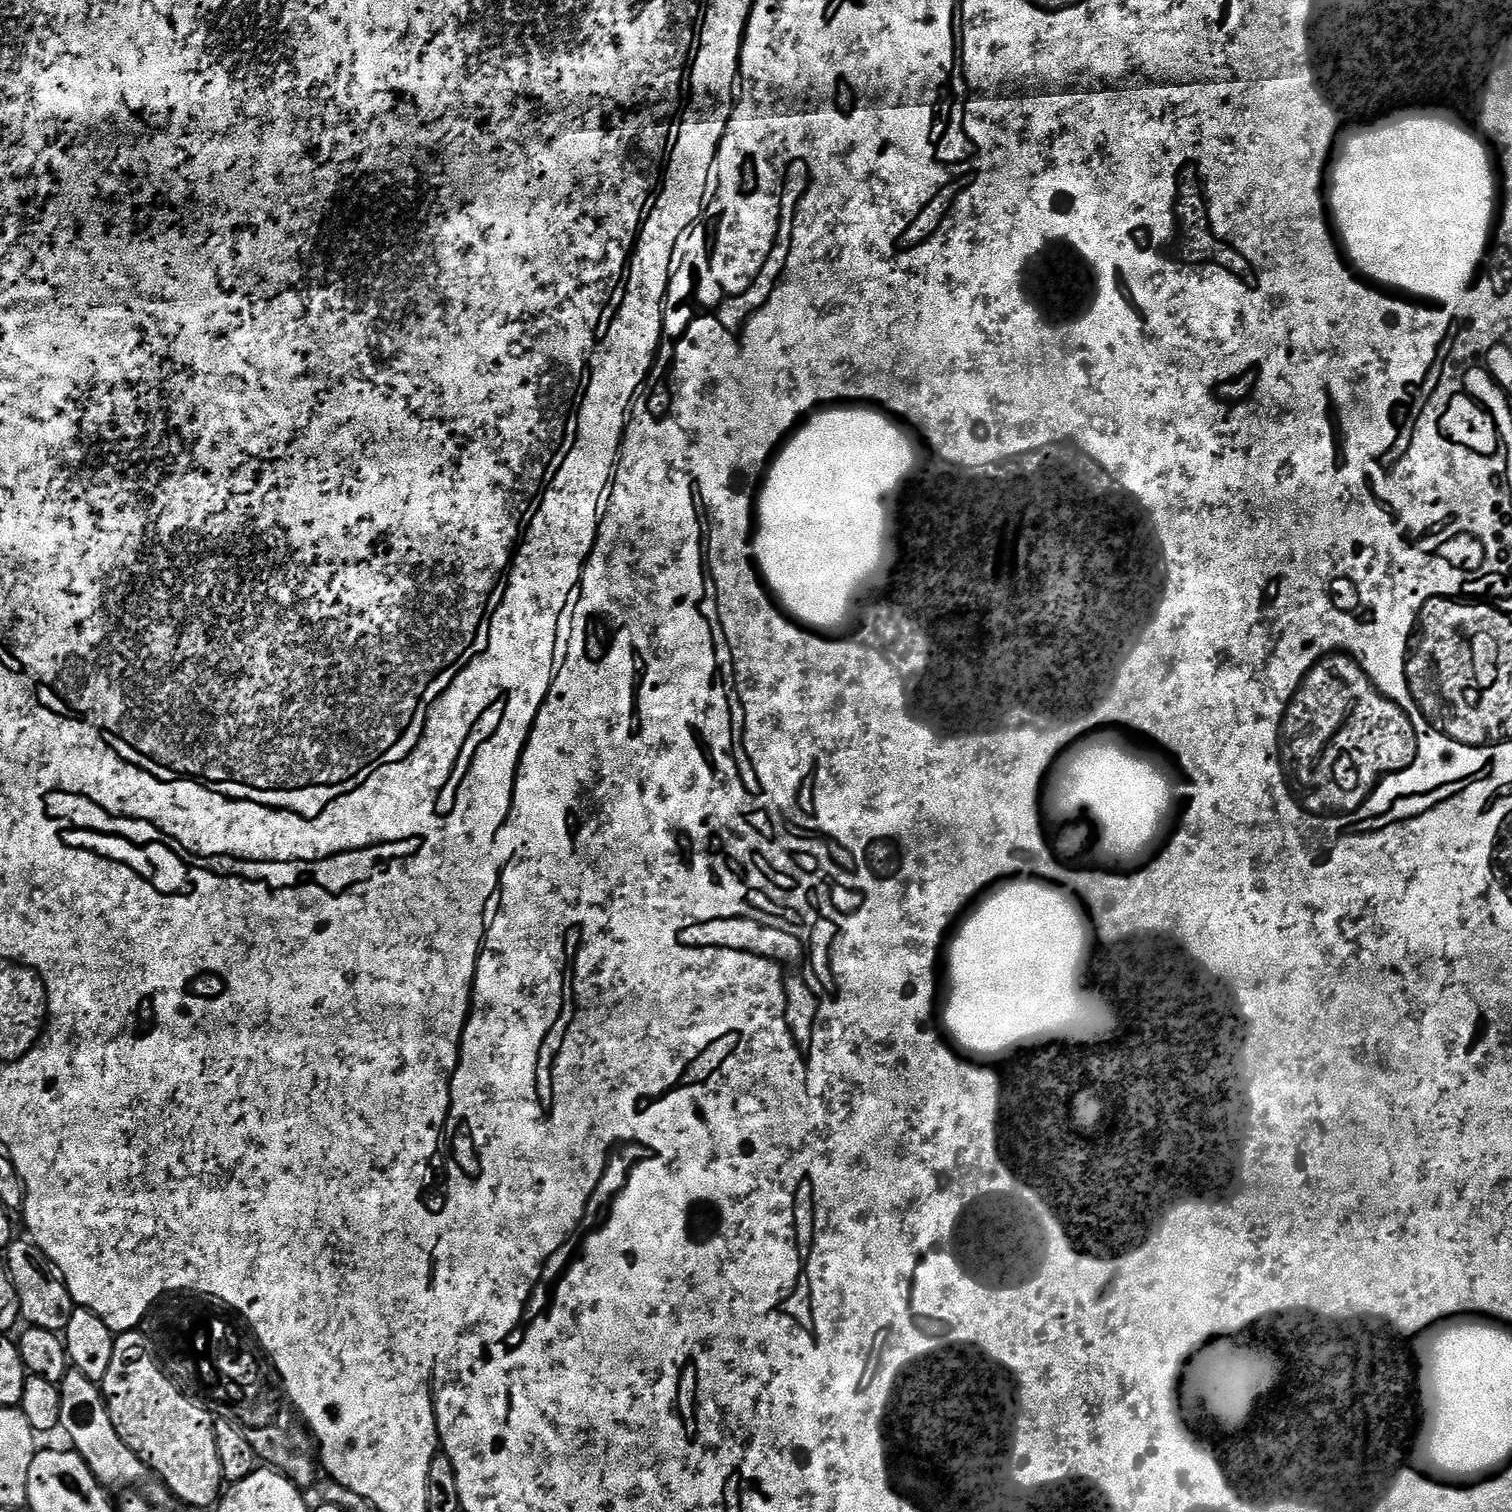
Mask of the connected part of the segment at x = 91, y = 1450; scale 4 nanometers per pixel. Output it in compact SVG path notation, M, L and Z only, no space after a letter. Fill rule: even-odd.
M69 1370L66 1378L58 1386L62 1398L62 1414L60 1415L60 1428L68 1435L71 1447L90 1466L96 1479L104 1485L105 1489L128 1488L131 1484L140 1484L144 1475L149 1475L150 1470L118 1438L118 1430L114 1430L114 1422L110 1422L108 1407L104 1401L101 1385L95 1380L86 1378L86 1374Z

